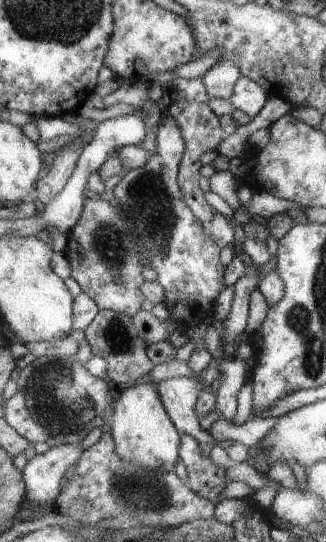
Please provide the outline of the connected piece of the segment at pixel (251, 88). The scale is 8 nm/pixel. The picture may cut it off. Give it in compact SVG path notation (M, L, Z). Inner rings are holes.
M241 76L230 102L234 109L242 111L251 117L253 121L257 121L260 110L266 106L266 102L270 97L266 93L267 91L258 82Z

